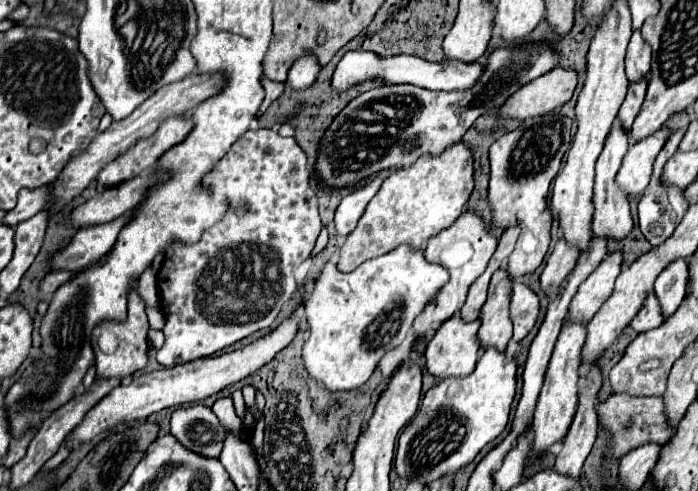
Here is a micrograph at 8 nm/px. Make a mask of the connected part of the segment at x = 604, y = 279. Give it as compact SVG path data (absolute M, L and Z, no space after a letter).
M621 250L607 254L603 262L579 286L569 306L569 318L573 318L573 322L589 322L595 316L595 312L603 306L603 302L611 296L613 284L621 274L621 262L623 262Z

